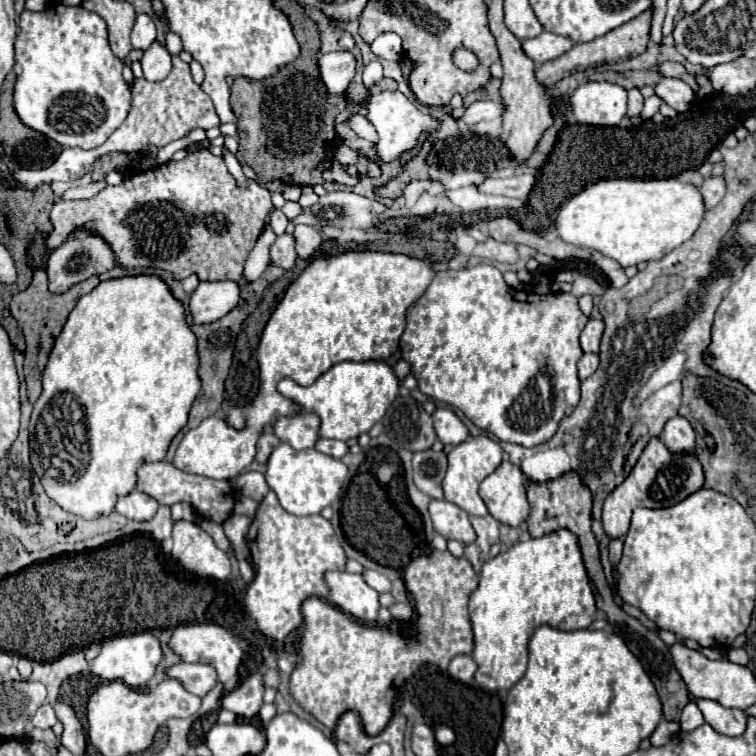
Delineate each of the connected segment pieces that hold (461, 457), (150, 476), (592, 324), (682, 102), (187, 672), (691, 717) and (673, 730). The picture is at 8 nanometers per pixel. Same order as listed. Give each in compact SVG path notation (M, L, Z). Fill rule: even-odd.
M475 436L475 438L467 438L465 442L461 442L459 446L455 446L449 452L449 468L443 480L443 492L445 492L445 500L457 504L461 510L465 510L471 516L485 516L487 508L485 502L479 496L479 484L491 474L495 472L495 468L503 462L503 448L499 446L499 442L491 440L489 436Z
M153 462L153 464L143 464L137 472L139 480L137 480L137 490L149 494L151 498L155 498L159 504L165 506L173 506L177 502L187 502L191 504L197 514L205 520L213 520L213 522L225 522L233 510L235 504L235 490L231 486L231 482L227 480L213 480L207 476L199 476L199 474L189 474L183 472L179 468L175 468L171 462Z
M589 320L585 330L581 332L581 348L583 352L599 352L599 344L601 344L601 336L605 330L605 322L603 320Z
M663 78L655 86L655 94L677 112L685 112L685 108L693 102L693 90L683 80L675 78Z
M175 664L171 668L167 668L167 676L169 678L177 678L185 684L185 688L197 696L205 696L209 690L213 690L217 686L217 672L211 664Z
M689 702L681 714L681 730L693 730L693 728L699 728L701 724L705 724L701 710L697 708L695 702Z
M661 720L657 730L651 734L651 744L653 746L663 746L667 744L675 734L679 732L679 722L669 722L669 720Z

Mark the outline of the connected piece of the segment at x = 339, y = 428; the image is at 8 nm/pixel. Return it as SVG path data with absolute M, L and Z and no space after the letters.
M339 362L323 376L319 376L311 386L299 386L291 378L285 378L277 384L277 390L301 404L307 412L313 412L321 418L321 436L335 440L349 440L355 434L369 432L375 422L379 422L393 400L399 396L401 380L395 376L393 368L385 362Z

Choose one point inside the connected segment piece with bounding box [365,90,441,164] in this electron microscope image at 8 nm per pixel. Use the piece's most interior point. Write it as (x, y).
(399, 123)

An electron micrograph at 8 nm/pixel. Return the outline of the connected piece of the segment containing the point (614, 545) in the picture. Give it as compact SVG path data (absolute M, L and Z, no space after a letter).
M613 538L613 540L609 542L609 560L611 560L613 566L619 564L619 560L621 560L621 550L623 550L623 538Z

